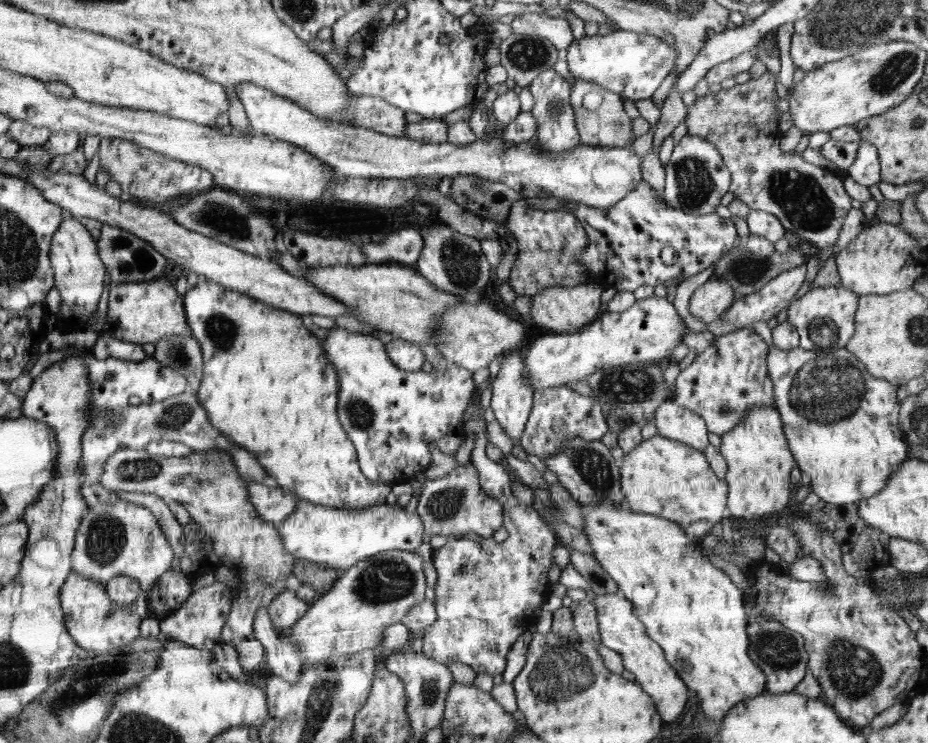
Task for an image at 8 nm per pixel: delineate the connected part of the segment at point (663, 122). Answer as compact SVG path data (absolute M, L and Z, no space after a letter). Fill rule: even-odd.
M674 83L665 103L660 109L660 119L656 123L656 130L653 135L653 147L658 152L664 139L672 134L672 131L680 122L684 122L687 117L687 106L683 103L682 97L675 90L677 84Z

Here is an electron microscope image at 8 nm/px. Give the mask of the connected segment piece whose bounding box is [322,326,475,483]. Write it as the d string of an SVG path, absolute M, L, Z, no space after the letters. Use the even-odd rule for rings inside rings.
M338 326L328 331L326 338L322 339L322 344L330 361L337 366L341 378L338 416L357 449L361 471L370 480L379 480L382 483L404 482L404 478L424 473L432 460L428 449L430 442L434 442L446 453L458 449L466 435L463 418L475 388L472 373L453 364L447 366L446 372L437 372L435 369L432 372L406 372L388 359L385 345L374 337L374 334L348 332Z

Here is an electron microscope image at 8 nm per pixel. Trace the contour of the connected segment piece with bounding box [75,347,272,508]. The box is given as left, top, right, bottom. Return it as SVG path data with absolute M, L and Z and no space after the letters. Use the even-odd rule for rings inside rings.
M78 347L75 356L89 362L90 381L92 381L93 418L85 428L82 440L81 464L85 482L81 486L88 508L96 504L110 502L111 491L101 485L101 474L105 471L108 459L122 449L146 449L154 440L171 440L181 442L192 451L223 450L229 460L237 465L237 471L246 481L272 483L265 468L249 449L233 443L221 429L212 425L208 412L198 400L198 391L188 390L188 378L178 370L170 369L146 356L140 362L129 362L117 359L96 360L87 349ZM130 396L138 396L141 404L132 406Z

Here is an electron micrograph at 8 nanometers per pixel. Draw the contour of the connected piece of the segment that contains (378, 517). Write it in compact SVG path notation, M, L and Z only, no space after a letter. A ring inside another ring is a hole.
M308 501L298 503L298 510L286 520L277 523L280 529L284 547L295 557L312 560L327 568L336 568L340 572L352 568L362 559L368 559L378 553L389 550L414 551L422 544L422 536L425 534L424 523L418 514L408 514L405 508L399 504L395 506L381 505L361 510L341 510L314 505Z

